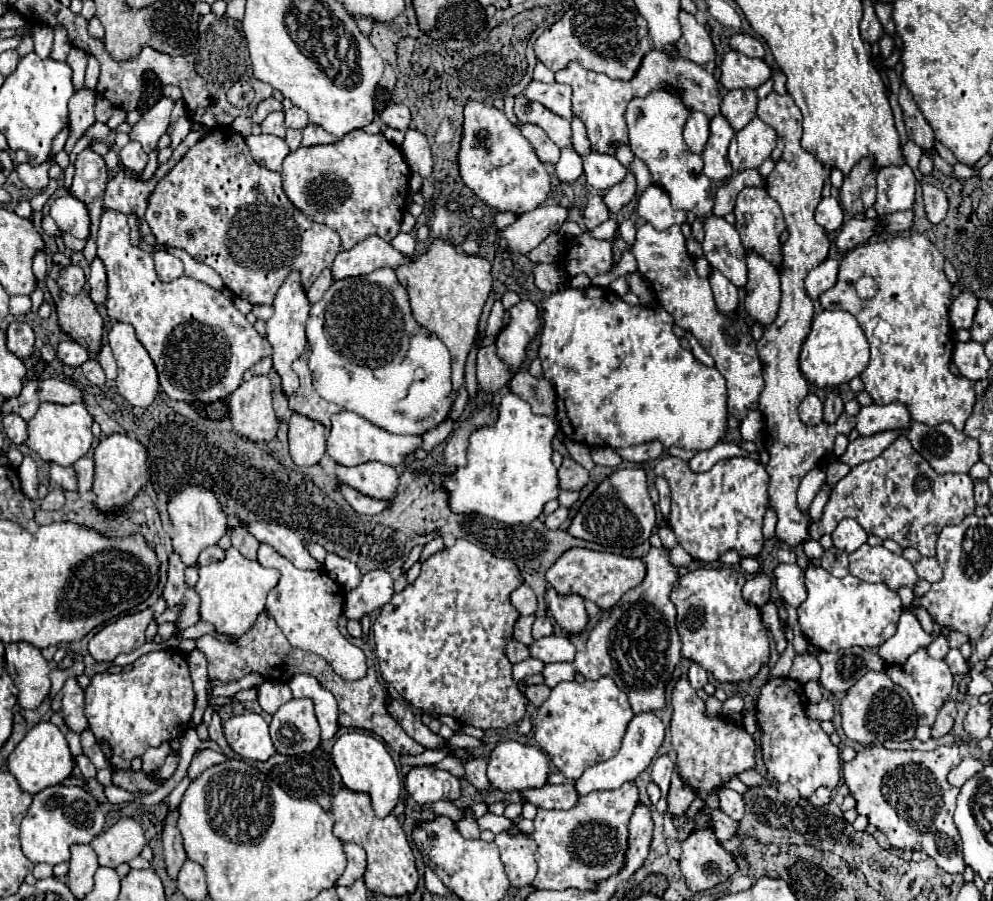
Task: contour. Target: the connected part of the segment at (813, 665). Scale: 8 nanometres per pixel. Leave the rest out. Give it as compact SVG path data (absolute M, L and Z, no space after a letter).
M797 654L789 678L805 684L809 680L819 680L819 674L821 674L821 664L817 662L815 654Z

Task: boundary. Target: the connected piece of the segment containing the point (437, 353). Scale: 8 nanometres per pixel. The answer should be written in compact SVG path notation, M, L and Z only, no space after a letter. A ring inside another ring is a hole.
M379 268L367 276L335 280L325 296L311 306L307 320L307 342L309 342L309 368L313 374L313 386L321 398L333 402L345 410L351 410L375 426L393 432L393 434L417 434L435 428L441 424L451 410L451 404L457 392L451 388L451 362L449 350L445 344L431 336L425 328L417 326L411 316L407 290L397 282L395 270ZM395 358L407 362L413 370L423 368L427 384L431 382L431 398L417 398L417 404L411 398L411 408L389 408L389 394L377 394L377 368L395 364Z

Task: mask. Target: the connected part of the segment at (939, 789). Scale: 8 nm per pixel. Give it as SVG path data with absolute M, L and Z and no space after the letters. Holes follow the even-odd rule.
M867 746L857 752L851 762L843 764L843 778L851 790L851 796L857 800L857 814L869 818L869 824L881 830L893 848L899 850L921 850L935 858L939 868L949 874L963 874L965 862L961 854L961 836L957 826L953 824L953 810L959 788L947 782L947 774L953 766L961 762L959 746L937 746L931 752L921 750L889 750L885 746ZM935 796L941 796L941 806L935 814Z

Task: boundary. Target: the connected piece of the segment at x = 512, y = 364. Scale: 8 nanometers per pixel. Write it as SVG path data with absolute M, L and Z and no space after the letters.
M525 300L511 308L511 322L497 336L497 354L509 368L517 368L525 360L525 348L539 324L539 310L533 302Z

